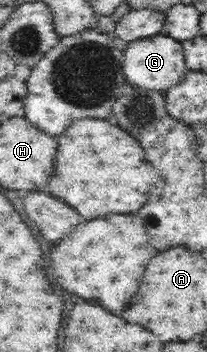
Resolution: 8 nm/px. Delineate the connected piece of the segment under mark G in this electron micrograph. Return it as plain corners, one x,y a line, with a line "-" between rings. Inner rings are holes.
162,33
160,35
134,40
123,51
123,74
128,87
164,94
169,87
180,83
188,71
185,66
183,44

